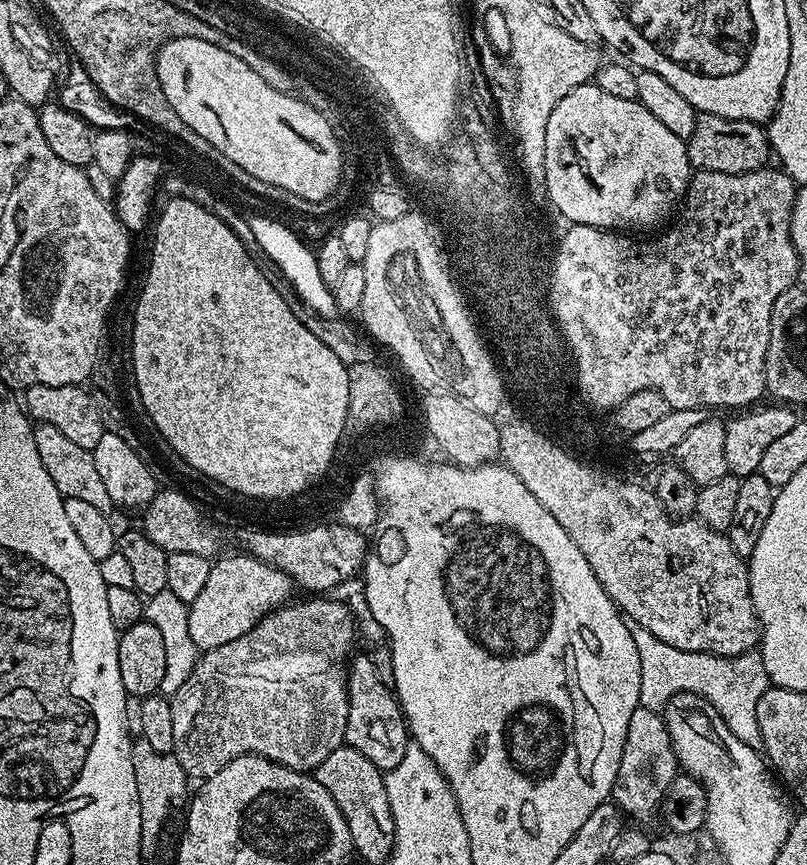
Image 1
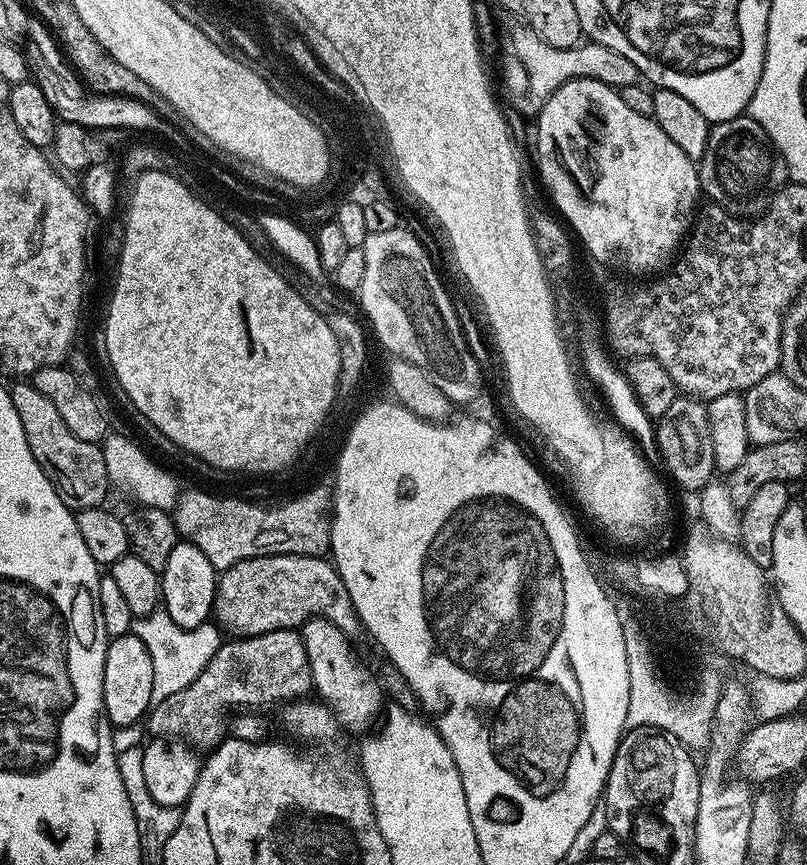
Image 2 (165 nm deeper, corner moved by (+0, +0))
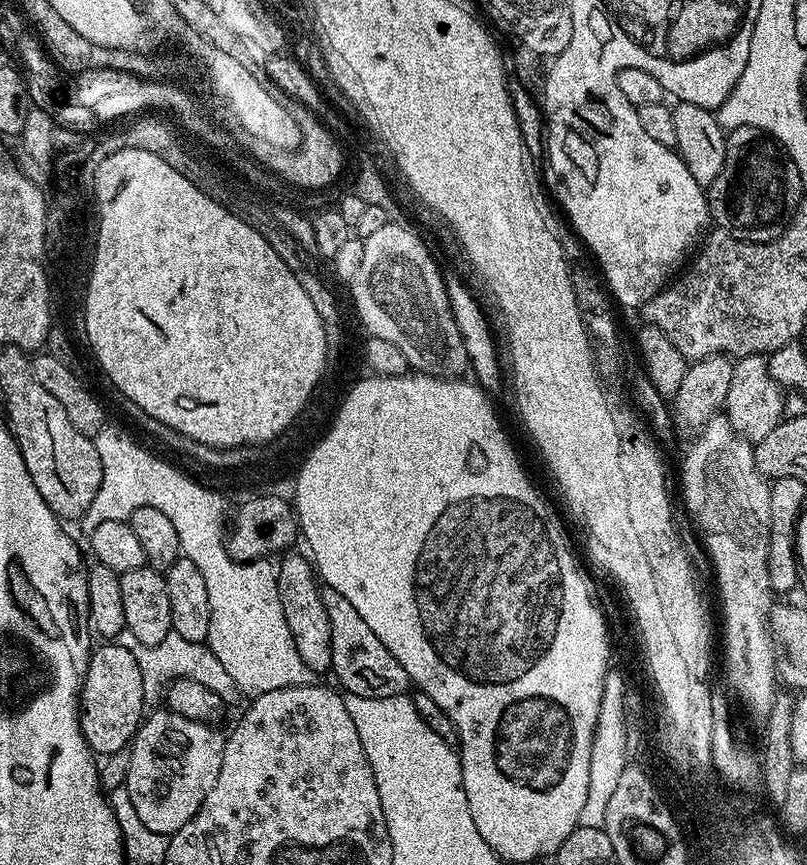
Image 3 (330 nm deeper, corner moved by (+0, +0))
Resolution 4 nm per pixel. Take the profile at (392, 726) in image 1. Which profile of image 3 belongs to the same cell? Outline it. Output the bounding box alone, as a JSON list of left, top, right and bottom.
[276,550,332,674]

